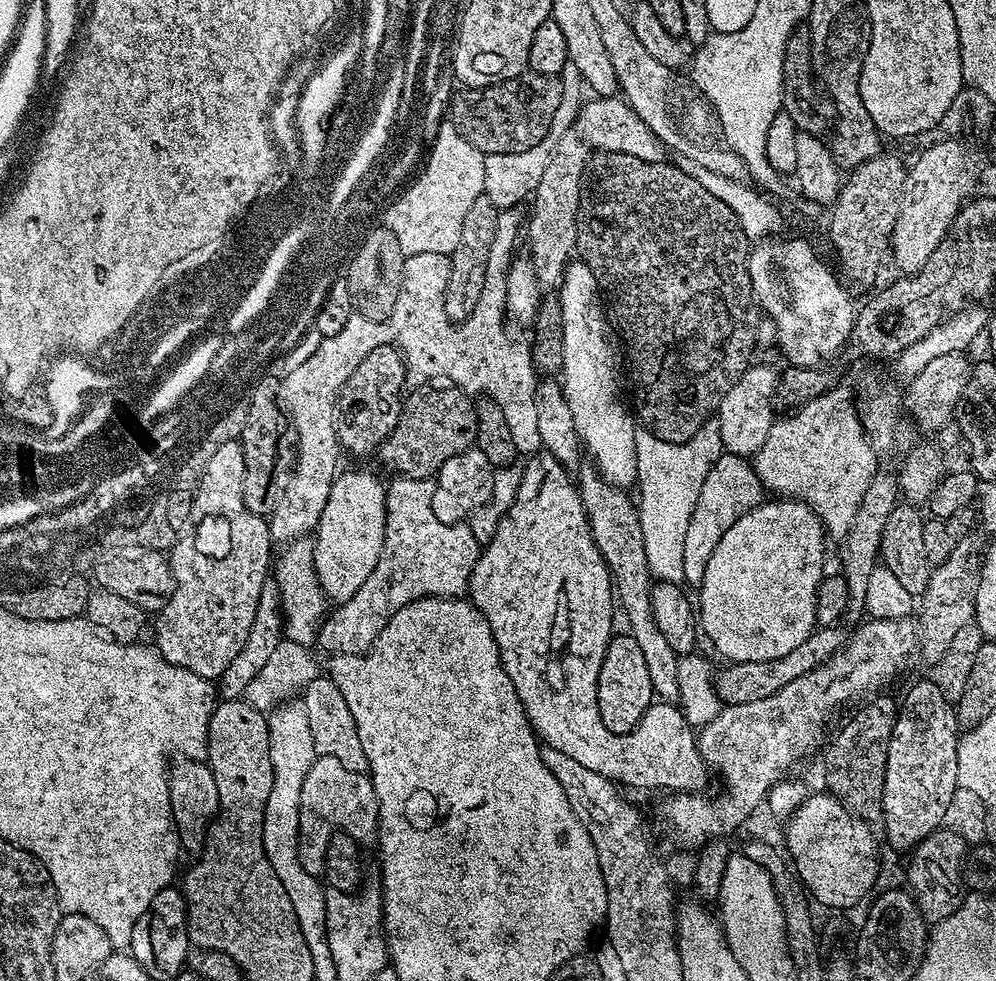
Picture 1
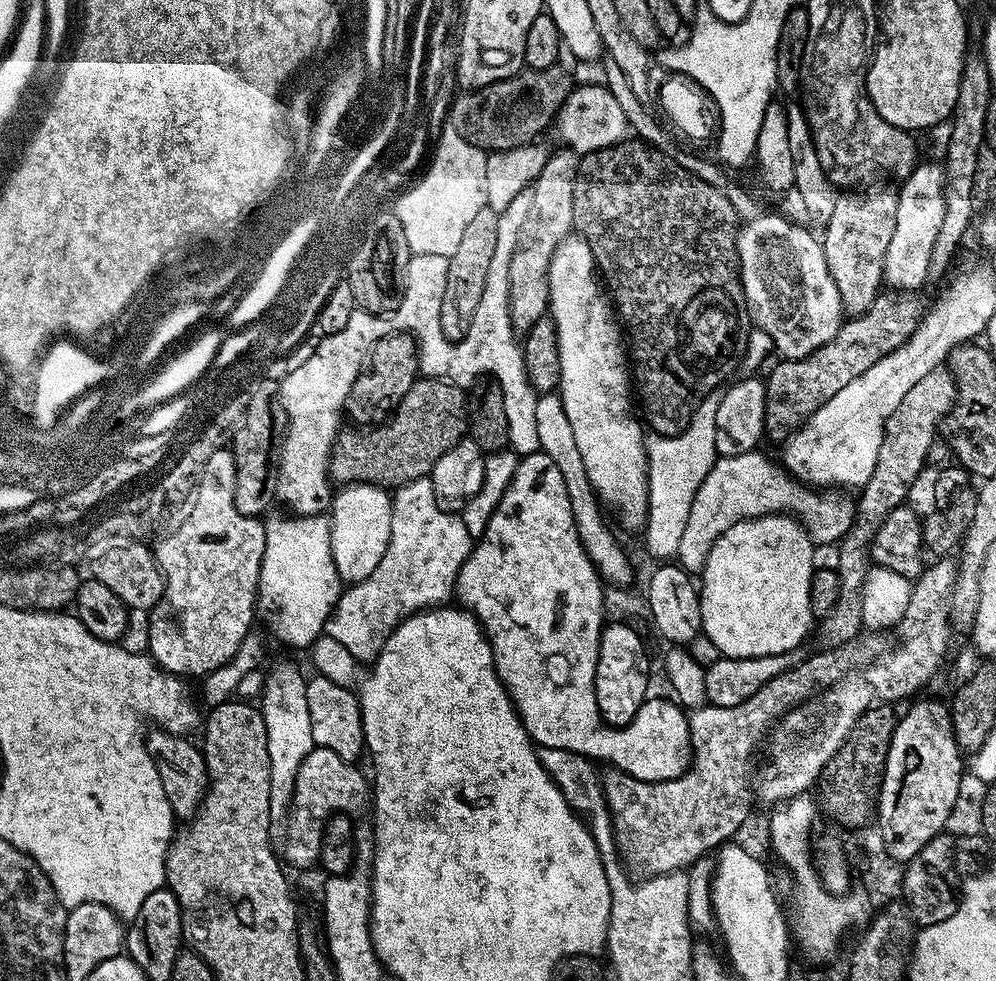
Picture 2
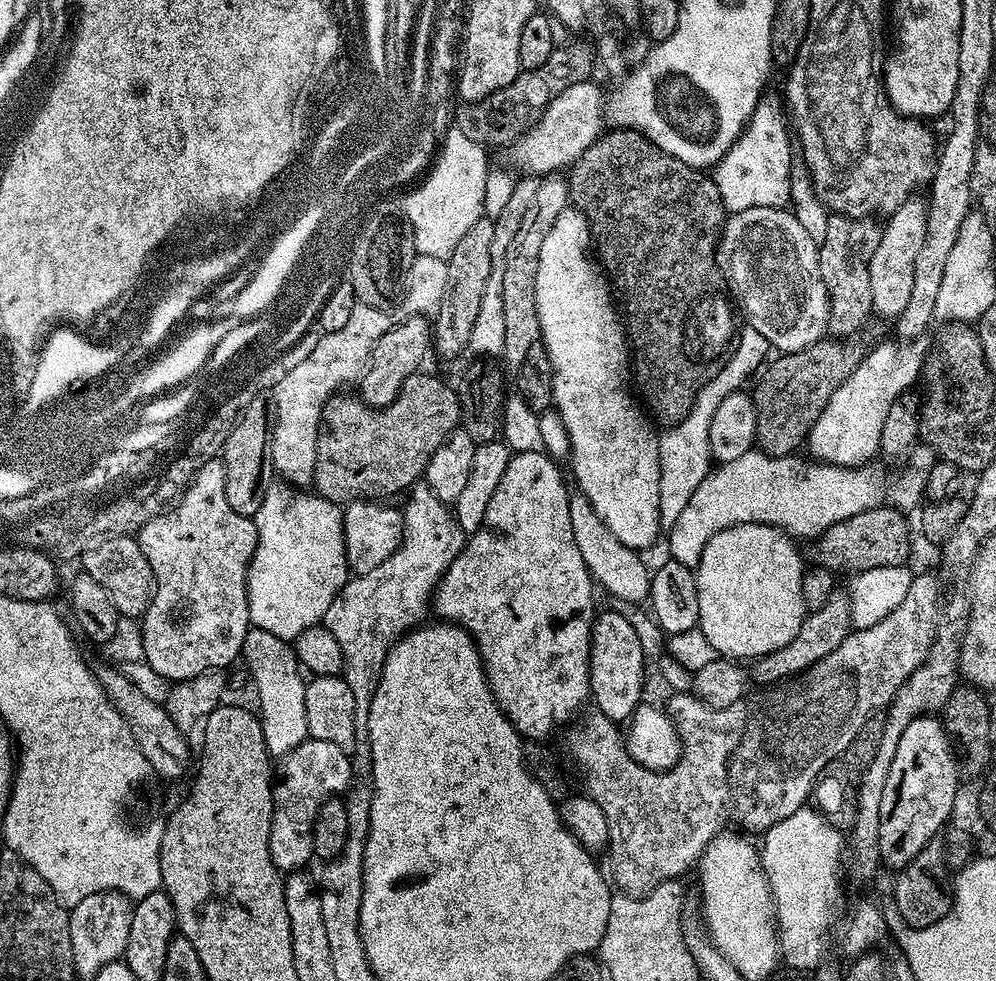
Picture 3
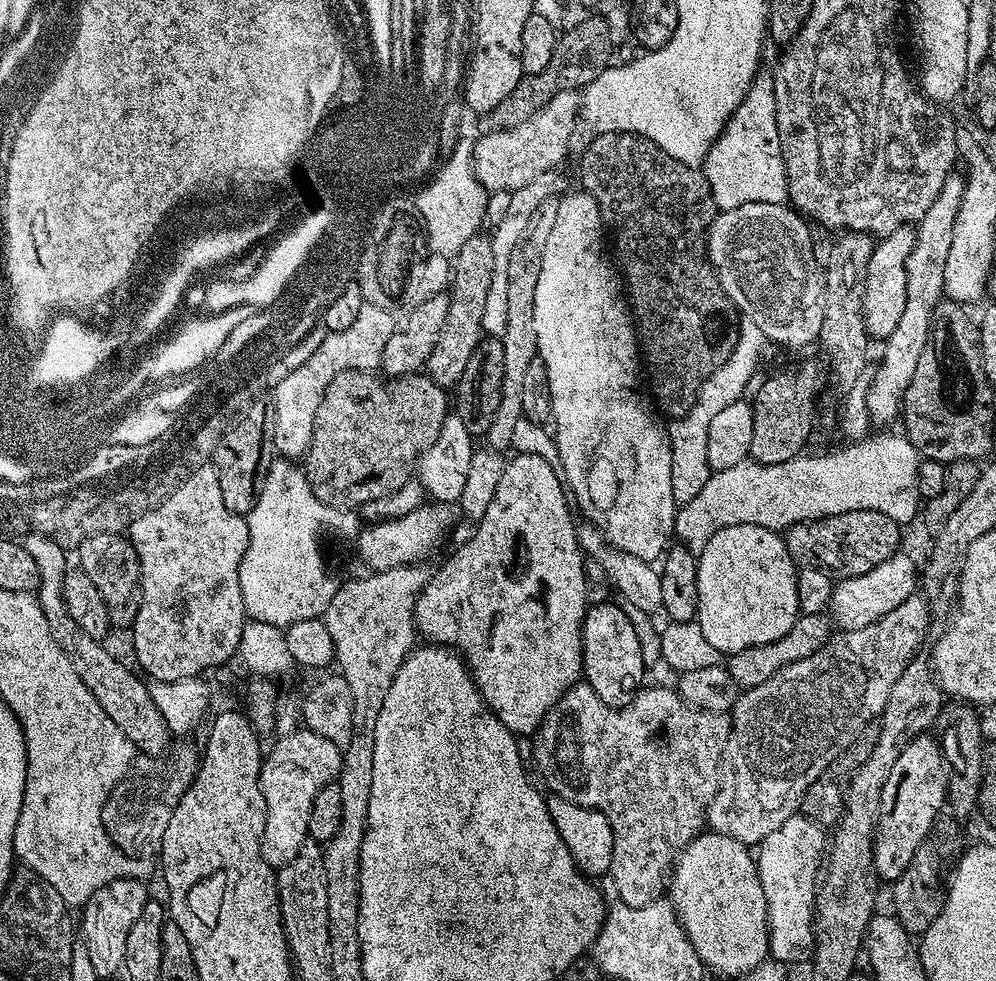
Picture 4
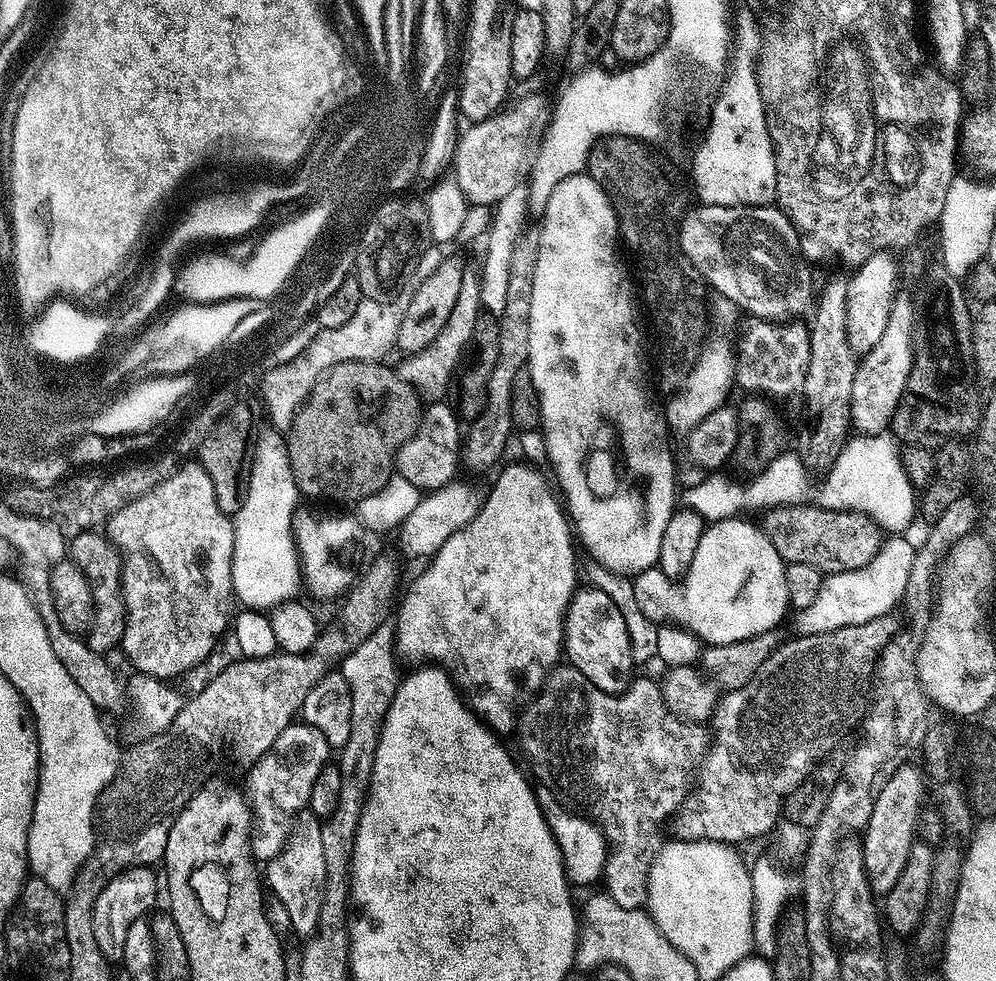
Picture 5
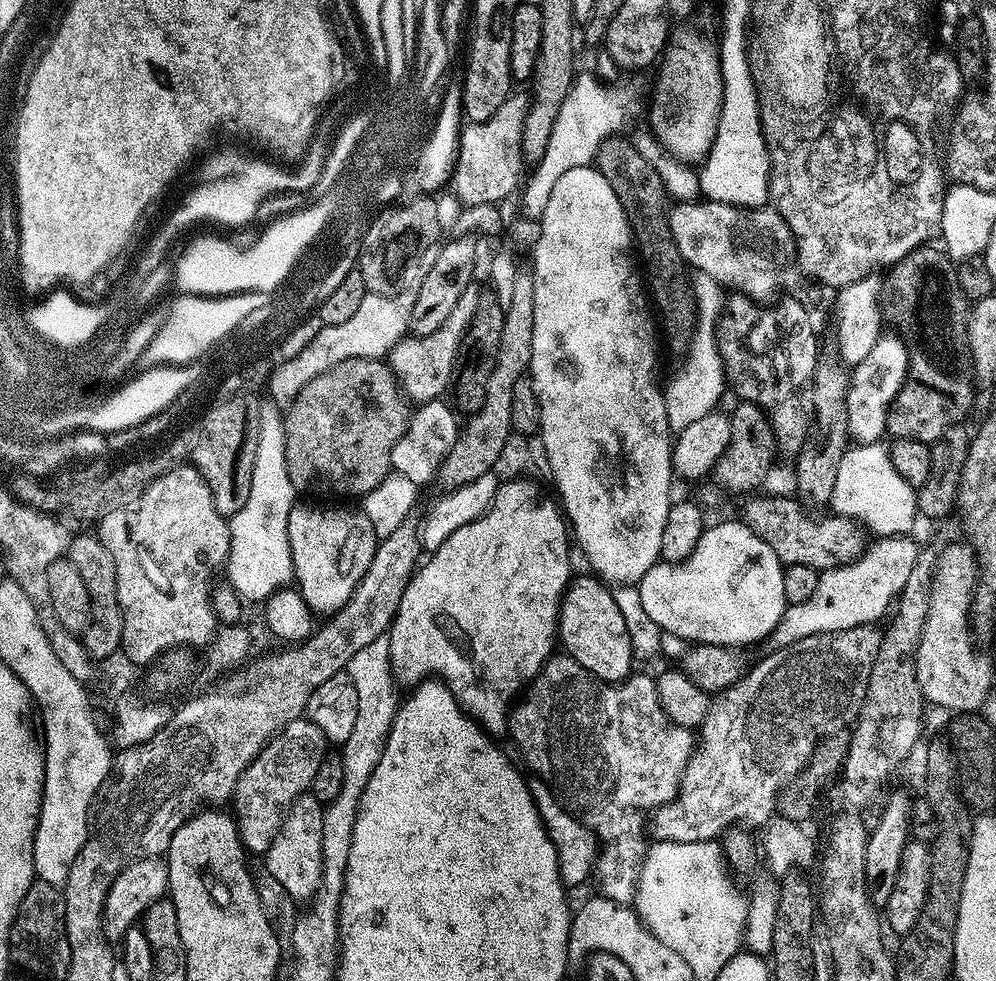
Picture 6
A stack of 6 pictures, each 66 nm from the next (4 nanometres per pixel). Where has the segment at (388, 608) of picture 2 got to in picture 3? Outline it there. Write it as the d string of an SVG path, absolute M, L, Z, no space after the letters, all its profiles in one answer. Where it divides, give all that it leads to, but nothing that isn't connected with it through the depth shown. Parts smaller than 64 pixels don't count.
M417 483L407 493L406 499L404 512L402 508L404 534L394 554L390 554L382 566L374 566L374 570L353 575L343 591L343 595L352 596L352 600L338 598L330 602L326 617L326 626L330 634L334 634L344 655L342 675L350 690L354 690L356 746L350 753L350 759L353 773L356 774L368 774L372 770L372 748L368 744L368 707L376 693L388 651L425 619L424 611L429 611L430 597L436 585L466 543L466 532L448 513L449 505L434 495L427 483Z

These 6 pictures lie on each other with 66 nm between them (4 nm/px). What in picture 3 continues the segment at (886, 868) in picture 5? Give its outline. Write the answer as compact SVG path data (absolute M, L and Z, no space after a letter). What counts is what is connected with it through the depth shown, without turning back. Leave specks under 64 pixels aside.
M932 714L914 718L898 738L890 774L886 774L886 790L882 790L878 850L885 869L905 868L914 854L930 840L937 839L938 833L949 823L948 815L956 804L956 772L958 761L943 723Z

